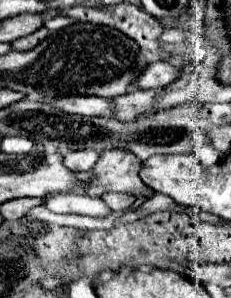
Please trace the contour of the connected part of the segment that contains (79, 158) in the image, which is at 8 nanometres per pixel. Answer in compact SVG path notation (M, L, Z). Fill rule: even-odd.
M71 151L63 157L63 165L71 171L89 171L99 159L97 151Z

